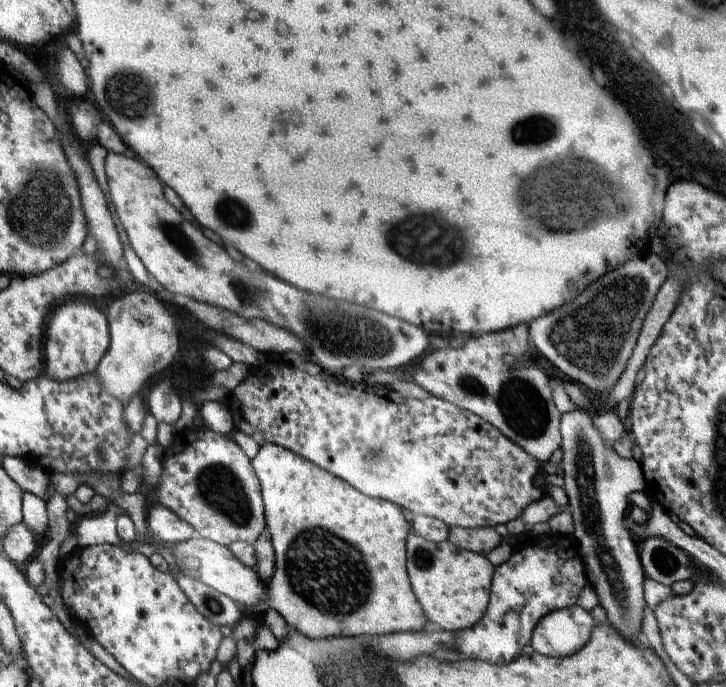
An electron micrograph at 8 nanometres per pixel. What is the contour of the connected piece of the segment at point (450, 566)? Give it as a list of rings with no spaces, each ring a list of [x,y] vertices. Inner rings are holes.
[[[410,532],[406,542],[406,566],[410,584],[418,604],[422,606],[430,627],[443,631],[464,630],[474,626],[484,616],[490,600],[490,591],[495,566],[483,554],[462,550],[450,541],[434,544],[414,532]]]

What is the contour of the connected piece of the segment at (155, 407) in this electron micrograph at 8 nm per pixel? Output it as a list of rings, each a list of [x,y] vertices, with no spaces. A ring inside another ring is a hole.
[[[164,379],[150,389],[147,406],[148,413],[152,414],[157,422],[174,425],[182,414],[180,394],[176,393],[170,381]]]

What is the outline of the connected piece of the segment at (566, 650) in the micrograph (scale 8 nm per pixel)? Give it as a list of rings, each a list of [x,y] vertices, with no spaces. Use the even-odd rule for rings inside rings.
[[[577,604],[554,610],[538,621],[530,646],[538,654],[564,658],[580,650],[580,646],[588,644],[594,628],[594,618]]]

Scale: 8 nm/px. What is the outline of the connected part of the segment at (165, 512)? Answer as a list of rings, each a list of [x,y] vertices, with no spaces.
[[[160,503],[150,504],[147,515],[147,528],[154,538],[164,544],[173,545],[199,537],[199,534],[188,522],[184,522],[180,516]]]

